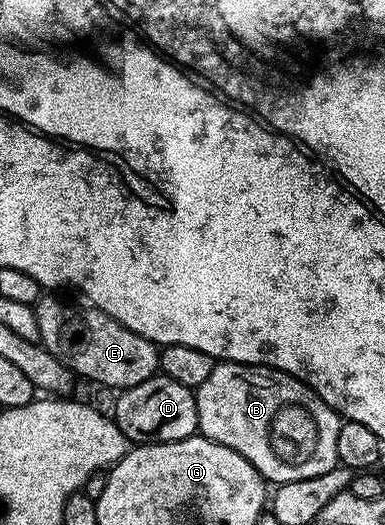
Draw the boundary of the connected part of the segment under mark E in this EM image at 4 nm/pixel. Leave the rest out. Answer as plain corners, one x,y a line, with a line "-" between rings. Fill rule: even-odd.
49,297
39,299
34,312
36,321
40,324
41,346
57,357
65,367
69,367
75,376
82,378
83,375
84,378
91,379
94,383
103,383
106,387
125,389
132,385
140,385
140,381
148,381
152,376
159,374
159,348
151,339
140,337
140,333
120,325
120,321
108,317
103,311
89,310
85,311
82,307
61,307
60,304
53,303

